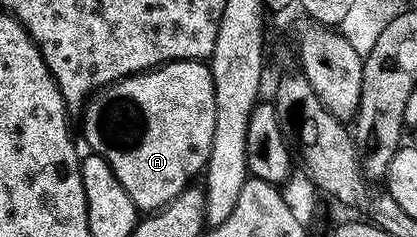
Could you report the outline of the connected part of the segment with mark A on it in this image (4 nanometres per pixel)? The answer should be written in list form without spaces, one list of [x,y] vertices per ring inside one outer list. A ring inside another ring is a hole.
[[[187,60],[184,62],[163,62],[162,65],[148,70],[144,74],[129,74],[127,78],[121,78],[119,82],[114,82],[111,86],[103,86],[87,101],[84,109],[81,111],[82,134],[86,137],[86,142],[90,145],[89,149],[95,154],[99,154],[106,163],[116,172],[116,180],[128,192],[128,196],[134,201],[135,206],[142,212],[153,212],[162,209],[169,204],[176,196],[180,196],[186,191],[186,187],[191,185],[194,178],[203,173],[206,169],[206,162],[209,160],[212,138],[214,136],[215,122],[215,88],[213,76],[207,63],[202,60]]]

